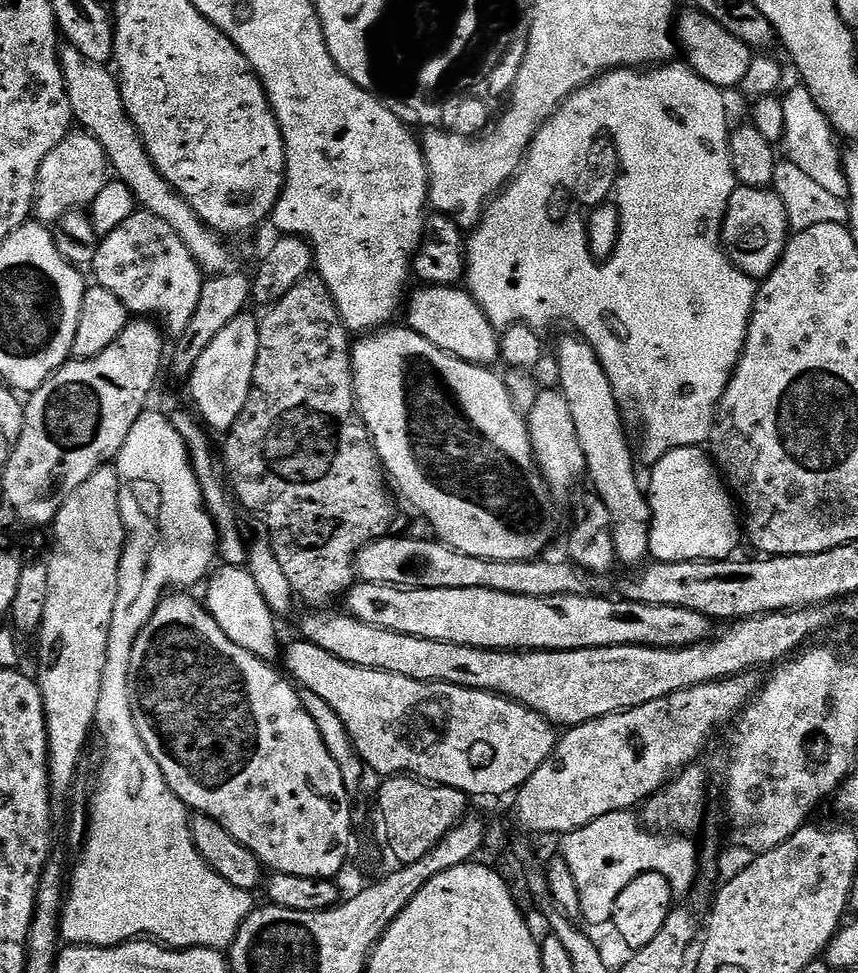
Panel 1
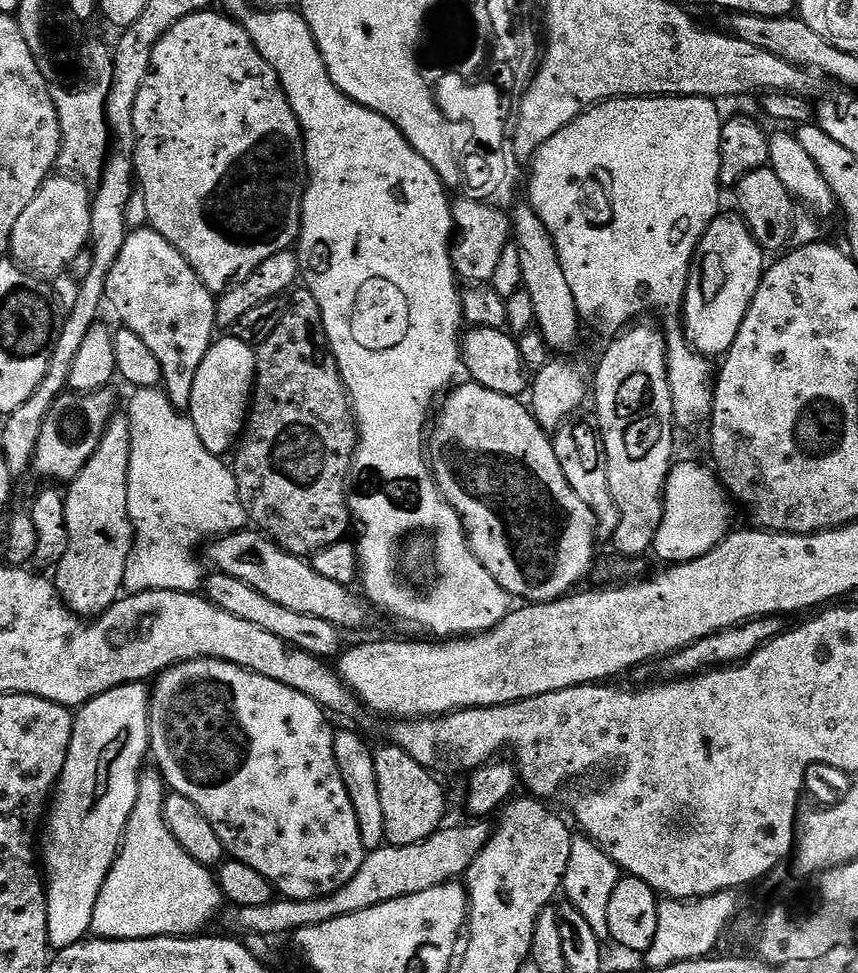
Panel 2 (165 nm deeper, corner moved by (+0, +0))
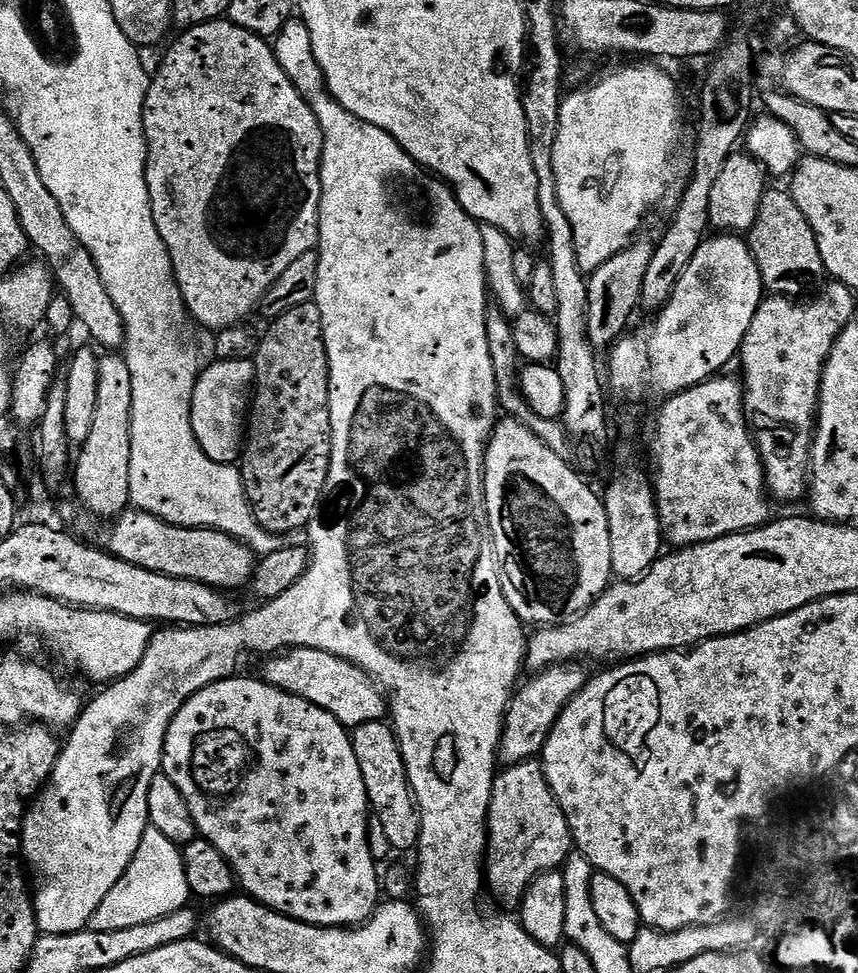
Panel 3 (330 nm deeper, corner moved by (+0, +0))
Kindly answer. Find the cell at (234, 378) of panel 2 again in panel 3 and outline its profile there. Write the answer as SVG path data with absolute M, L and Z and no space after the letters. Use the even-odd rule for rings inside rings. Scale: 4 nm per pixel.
M216 360L201 371L192 395L192 429L206 458L219 464L236 464L241 459L255 382L256 366L252 360Z

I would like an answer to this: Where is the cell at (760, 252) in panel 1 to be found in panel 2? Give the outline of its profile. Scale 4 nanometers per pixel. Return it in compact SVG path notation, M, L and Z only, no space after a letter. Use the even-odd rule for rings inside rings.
M721 214L712 221L692 258L682 305L682 331L697 352L720 358L730 350L764 277L765 267L766 253L739 215Z

